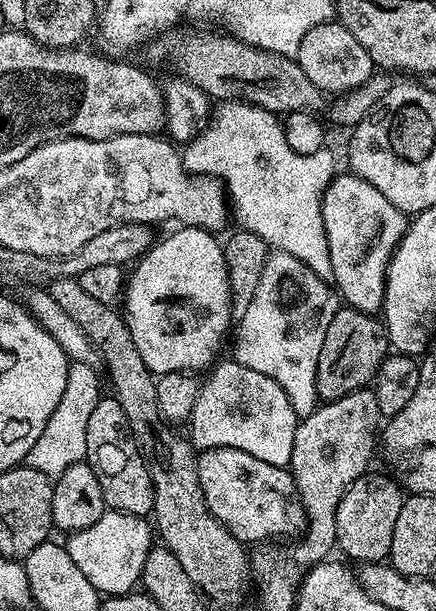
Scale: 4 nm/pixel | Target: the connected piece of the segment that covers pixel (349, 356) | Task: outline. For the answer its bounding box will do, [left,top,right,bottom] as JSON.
[316,307,389,402]

